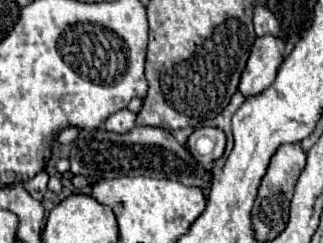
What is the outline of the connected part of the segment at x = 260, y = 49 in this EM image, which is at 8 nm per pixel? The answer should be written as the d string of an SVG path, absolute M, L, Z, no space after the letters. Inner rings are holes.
M276 36L256 38L250 58L246 62L246 70L242 72L238 92L250 98L266 90L274 82L278 66L282 64L282 50L284 50L282 38Z

